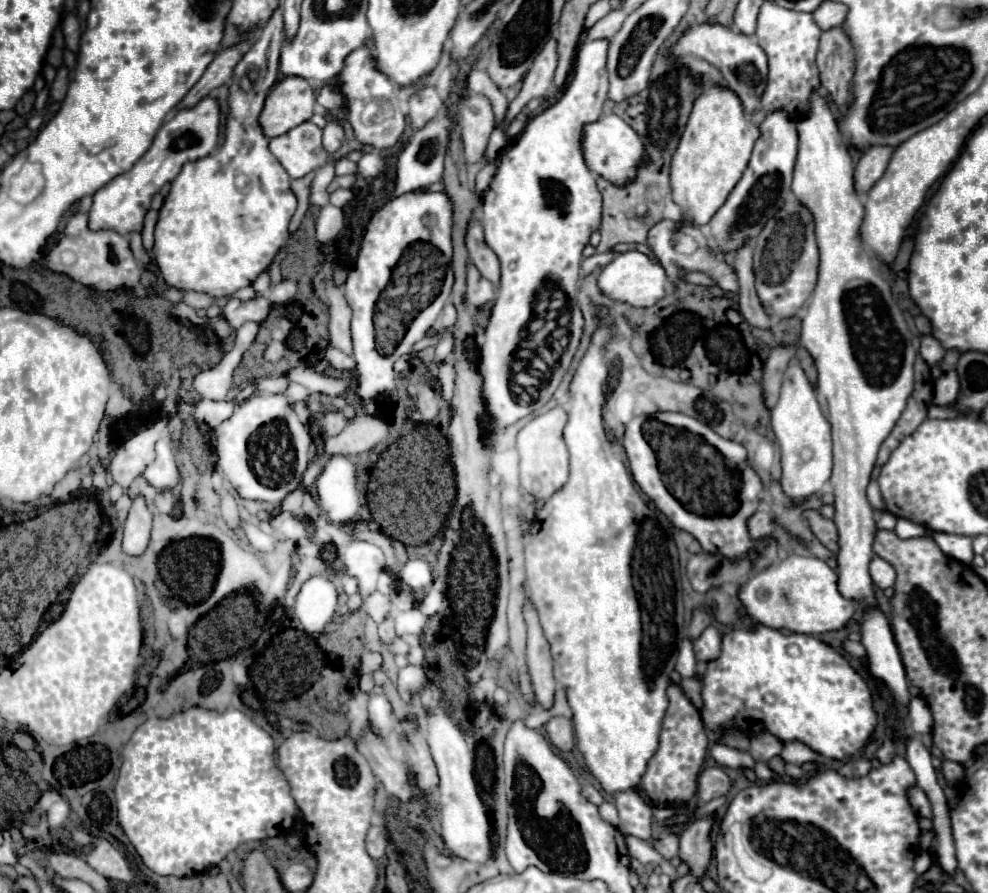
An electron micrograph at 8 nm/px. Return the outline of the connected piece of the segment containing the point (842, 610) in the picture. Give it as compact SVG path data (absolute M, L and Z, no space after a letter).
M796 554L748 578L740 586L738 598L754 622L784 632L800 632L814 636L832 630L844 630L850 624L856 606L856 600L844 598L840 594L836 570L832 570L824 560L816 556Z

